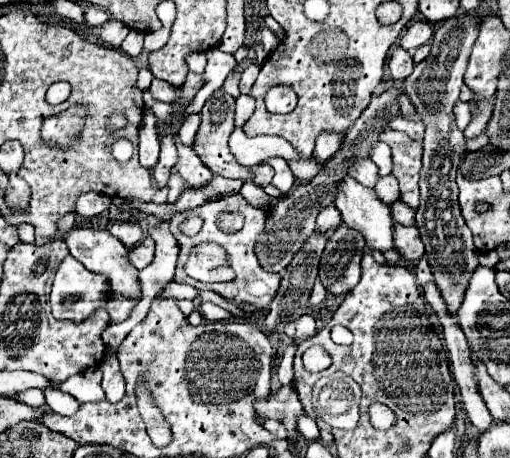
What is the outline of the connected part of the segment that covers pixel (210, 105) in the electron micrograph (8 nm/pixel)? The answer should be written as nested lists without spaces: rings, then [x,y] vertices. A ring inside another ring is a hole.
[[[218,89],[204,105],[202,109],[202,123],[200,123],[200,129],[196,133],[196,139],[194,139],[194,153],[200,157],[200,161],[216,175],[222,175],[222,177],[228,177],[228,179],[240,179],[240,181],[252,181],[254,185],[258,187],[266,187],[270,185],[272,181],[272,167],[268,167],[268,163],[260,163],[260,169],[248,169],[248,167],[242,167],[236,157],[230,153],[228,149],[228,137],[230,133],[234,131],[234,97],[232,95],[224,95],[222,89]]]

